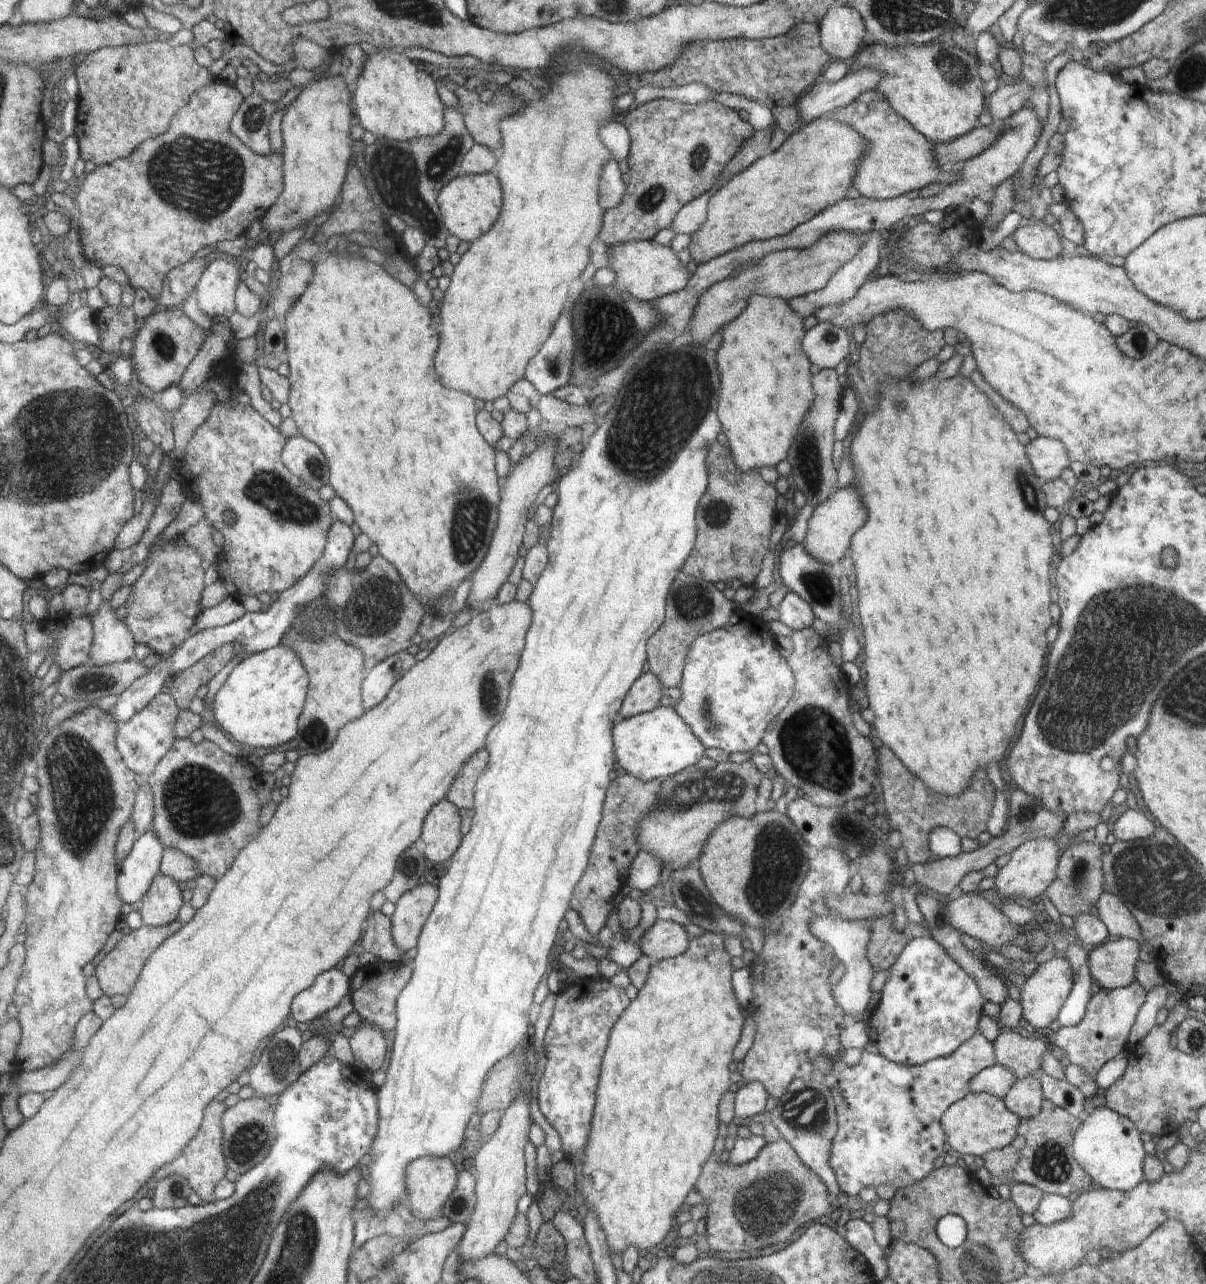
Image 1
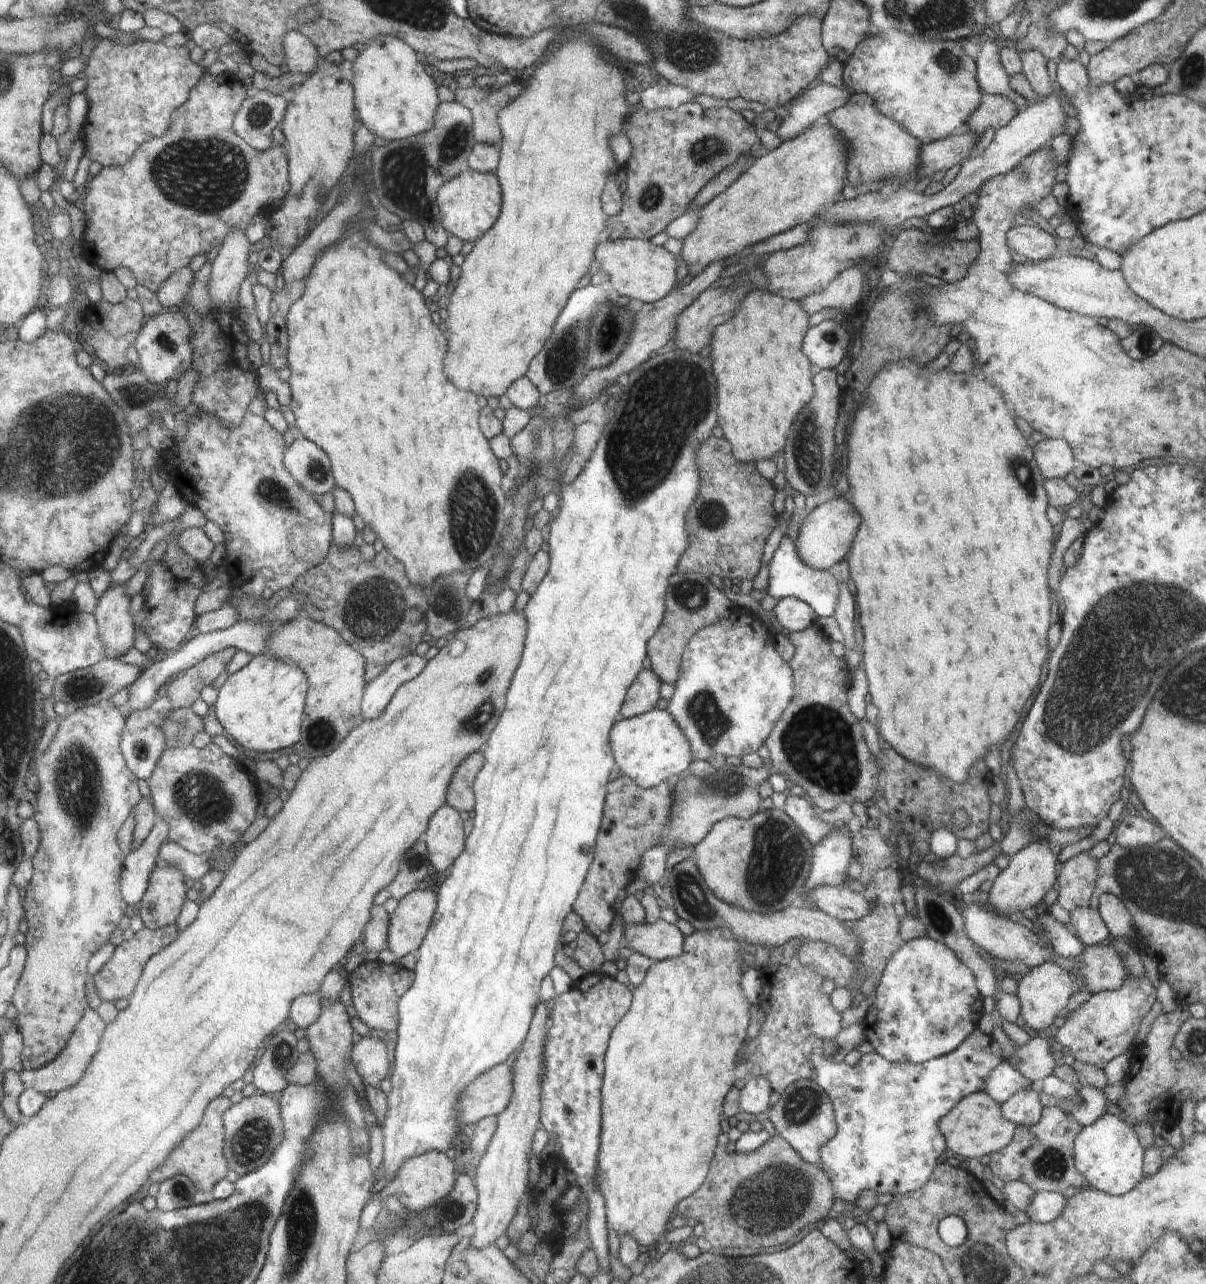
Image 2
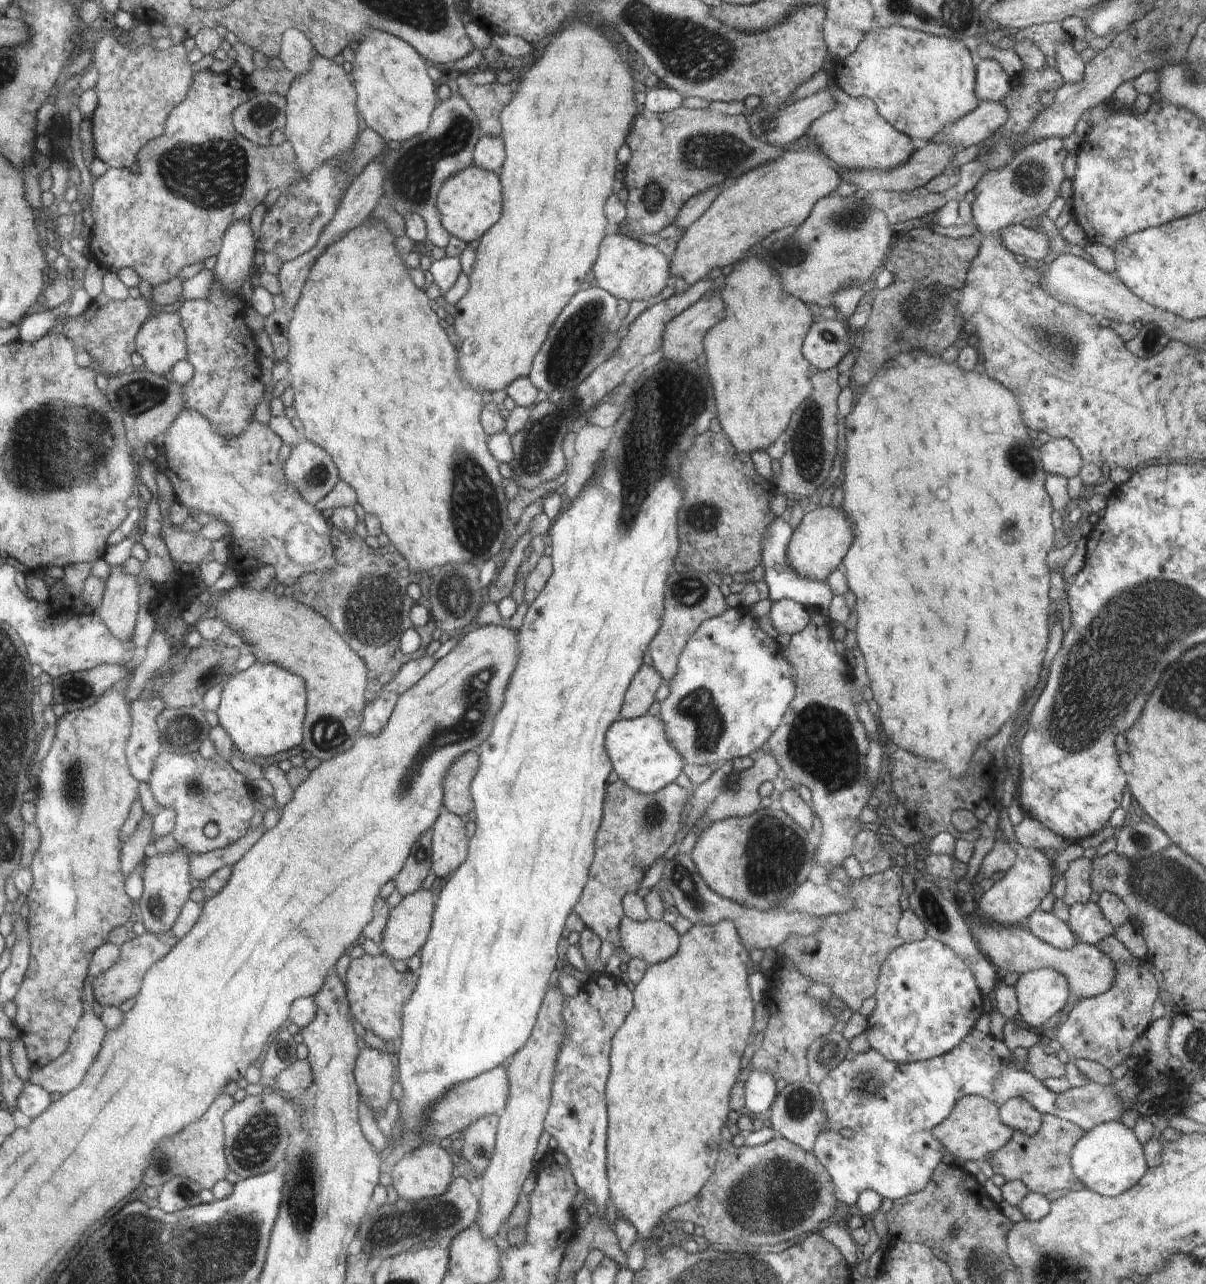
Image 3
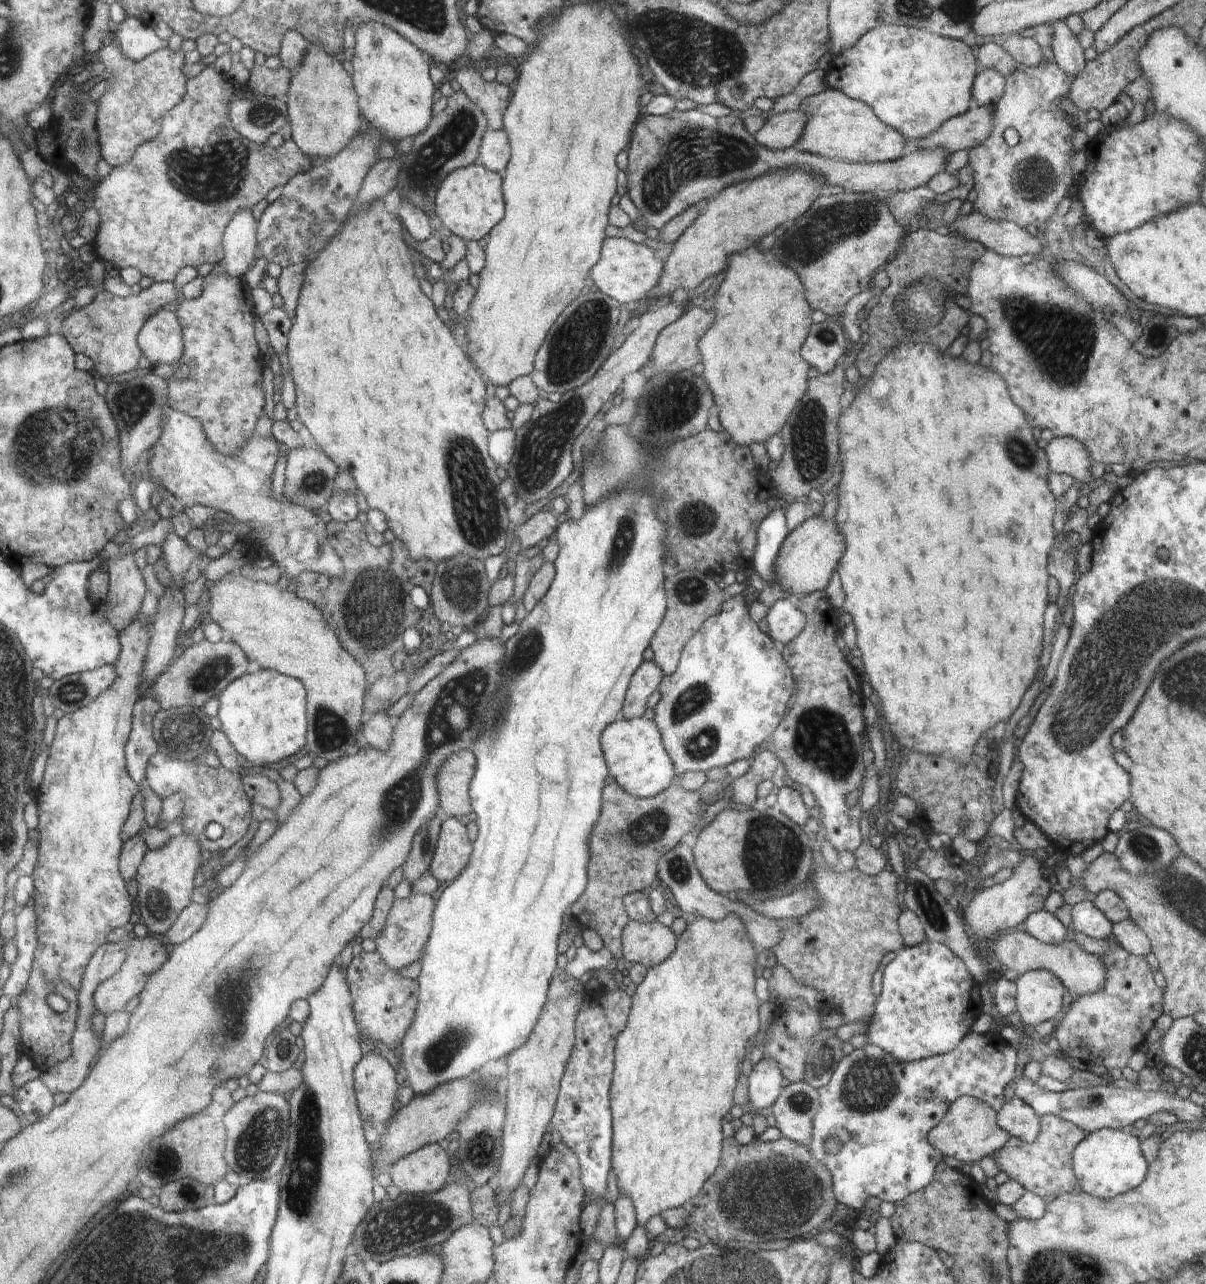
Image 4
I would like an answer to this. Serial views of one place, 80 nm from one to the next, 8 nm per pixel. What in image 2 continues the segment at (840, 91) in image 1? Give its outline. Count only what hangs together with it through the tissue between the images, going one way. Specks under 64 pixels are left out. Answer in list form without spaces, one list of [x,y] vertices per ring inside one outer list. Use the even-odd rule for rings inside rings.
[[[824,82],[815,83],[795,98],[789,108],[788,116],[780,119],[776,129],[782,142],[796,138],[810,126],[822,121],[825,114],[841,107],[853,92],[843,86],[838,88]]]

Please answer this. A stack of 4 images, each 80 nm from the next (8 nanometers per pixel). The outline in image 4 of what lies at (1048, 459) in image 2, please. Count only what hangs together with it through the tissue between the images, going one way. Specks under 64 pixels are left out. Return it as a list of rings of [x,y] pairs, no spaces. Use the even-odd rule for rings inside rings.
[[[1055,436],[1045,448],[1050,460],[1050,470],[1067,474],[1080,482],[1094,480],[1091,478],[1092,460],[1082,442],[1072,437]]]

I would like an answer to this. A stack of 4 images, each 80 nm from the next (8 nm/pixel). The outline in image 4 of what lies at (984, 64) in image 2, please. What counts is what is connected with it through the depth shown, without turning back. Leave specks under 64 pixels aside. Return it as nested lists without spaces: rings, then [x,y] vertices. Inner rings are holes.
[[[982,69],[982,72],[978,72],[972,88],[976,105],[993,107],[998,104],[1006,86],[1005,78],[996,69]]]

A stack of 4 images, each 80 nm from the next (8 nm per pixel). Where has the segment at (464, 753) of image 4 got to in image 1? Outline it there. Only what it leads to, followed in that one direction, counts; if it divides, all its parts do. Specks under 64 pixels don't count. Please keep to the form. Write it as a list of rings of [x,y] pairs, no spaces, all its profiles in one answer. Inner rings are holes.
[[[485,748],[477,750],[466,762],[461,772],[457,774],[446,800],[454,803],[454,806],[462,807],[464,811],[472,808],[474,796],[476,796],[476,782],[484,771],[484,766],[488,764],[488,760],[489,754]]]

